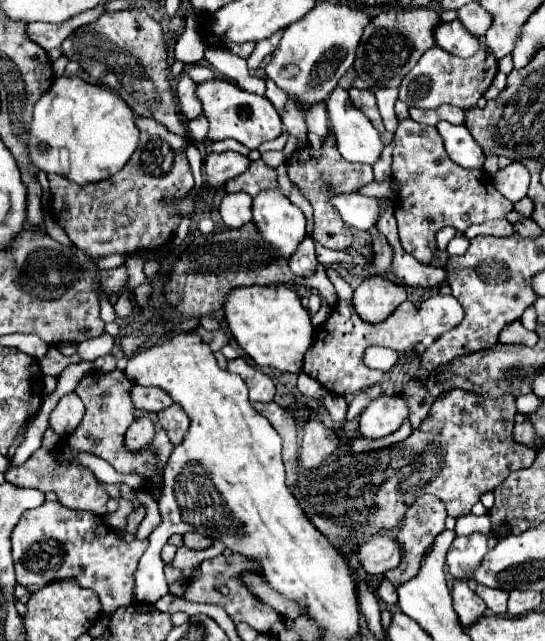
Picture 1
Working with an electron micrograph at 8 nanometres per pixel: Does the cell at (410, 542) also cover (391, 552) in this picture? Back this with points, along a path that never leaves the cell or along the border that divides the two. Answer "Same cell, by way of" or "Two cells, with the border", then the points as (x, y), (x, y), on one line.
Two cells, with the border (384, 576), (385, 572), (391, 571), (393, 568), (396, 568), (400, 564), (400, 561), (402, 560), (402, 548), (400, 542), (396, 539), (394, 534)

